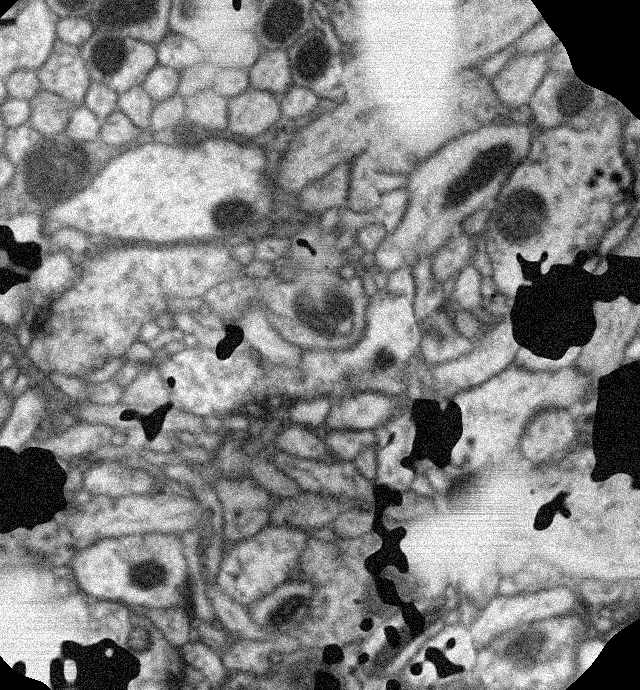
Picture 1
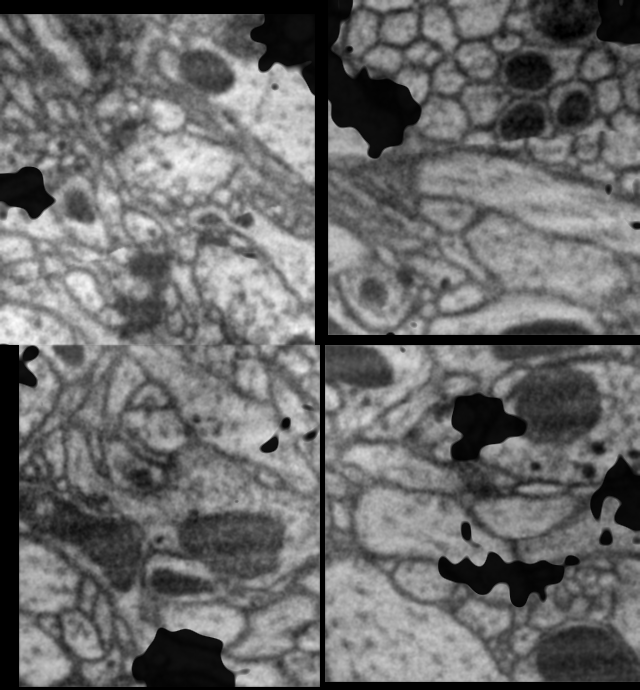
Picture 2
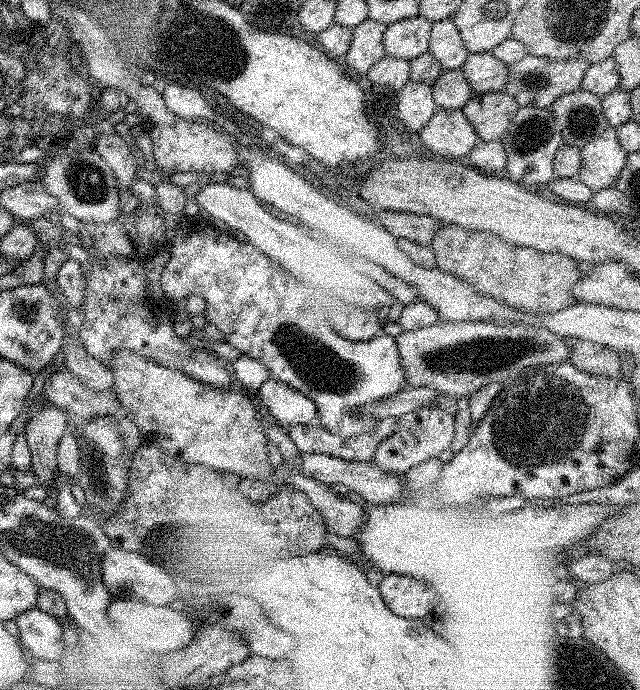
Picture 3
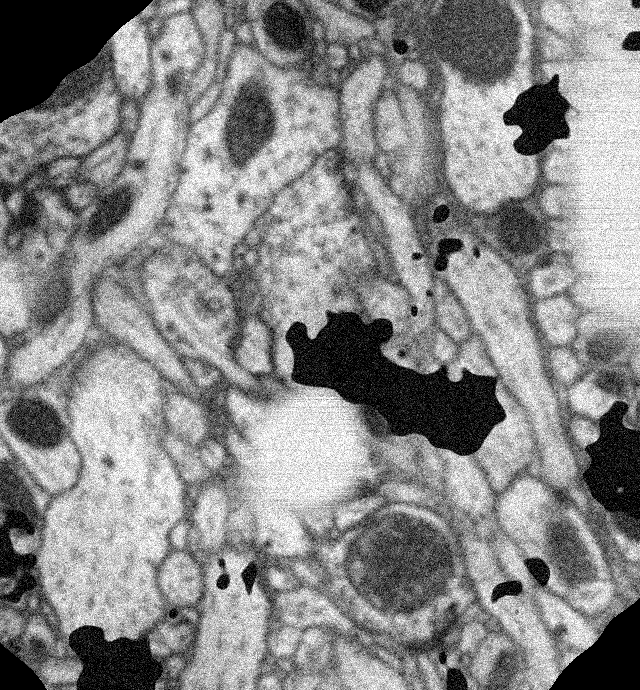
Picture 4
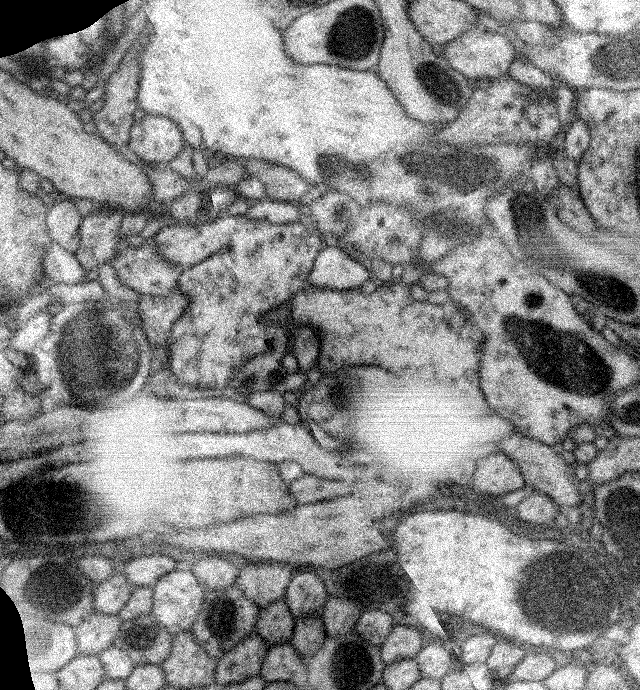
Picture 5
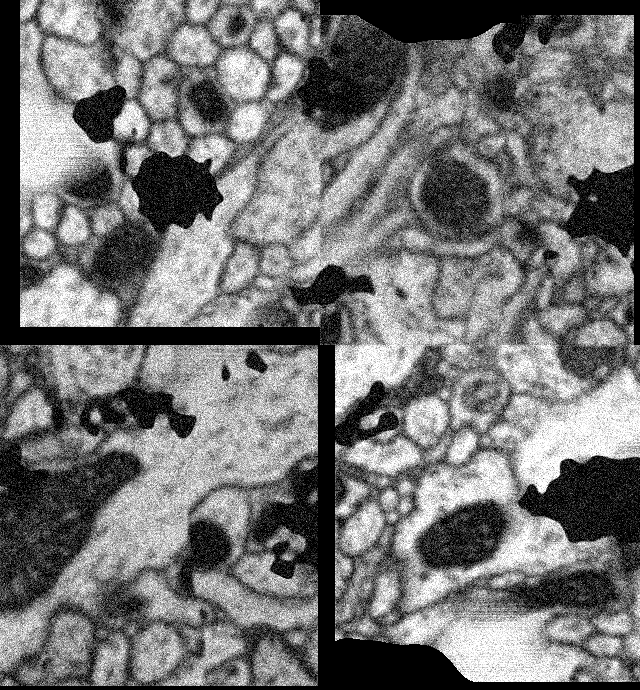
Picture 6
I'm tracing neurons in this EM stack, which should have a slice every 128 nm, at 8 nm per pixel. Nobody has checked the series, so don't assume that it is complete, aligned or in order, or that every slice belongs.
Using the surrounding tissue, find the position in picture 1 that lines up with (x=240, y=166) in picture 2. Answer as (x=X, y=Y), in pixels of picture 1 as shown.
(x=143, y=269)

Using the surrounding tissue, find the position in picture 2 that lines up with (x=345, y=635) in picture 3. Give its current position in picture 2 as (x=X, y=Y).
(x=363, y=623)

